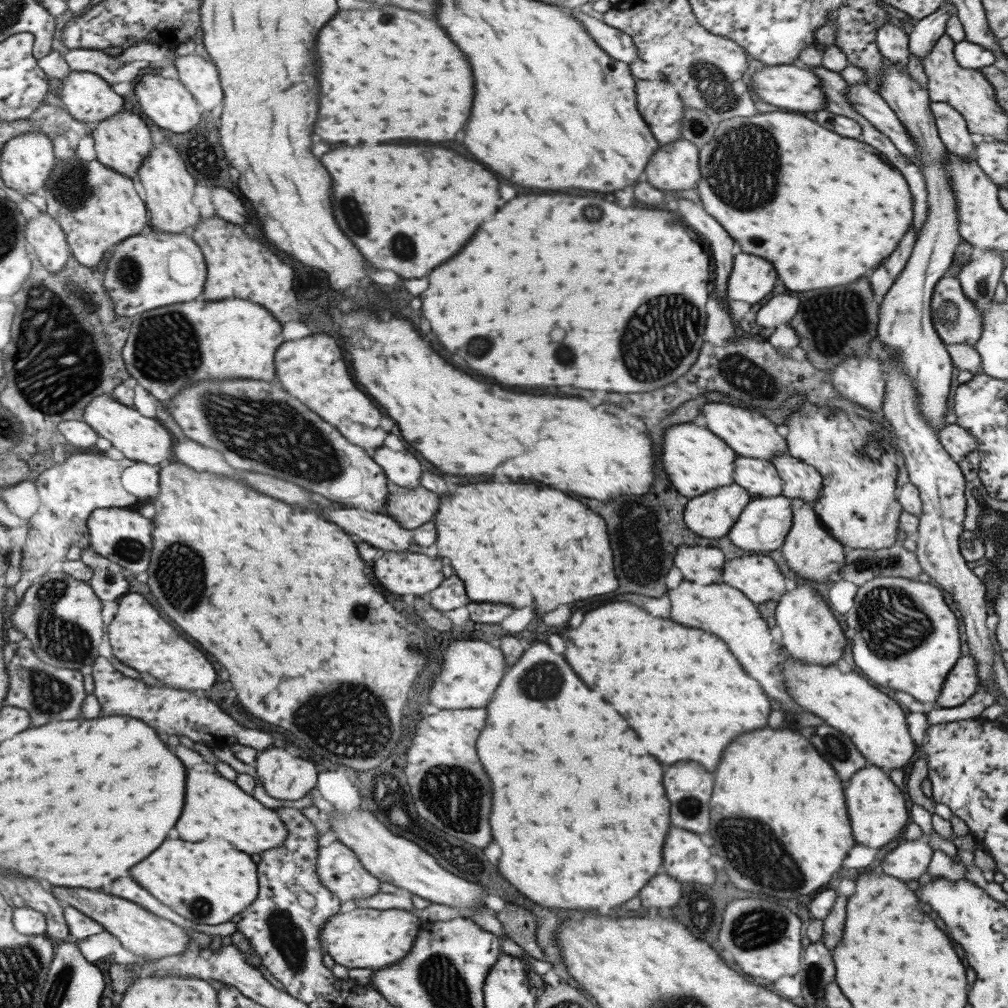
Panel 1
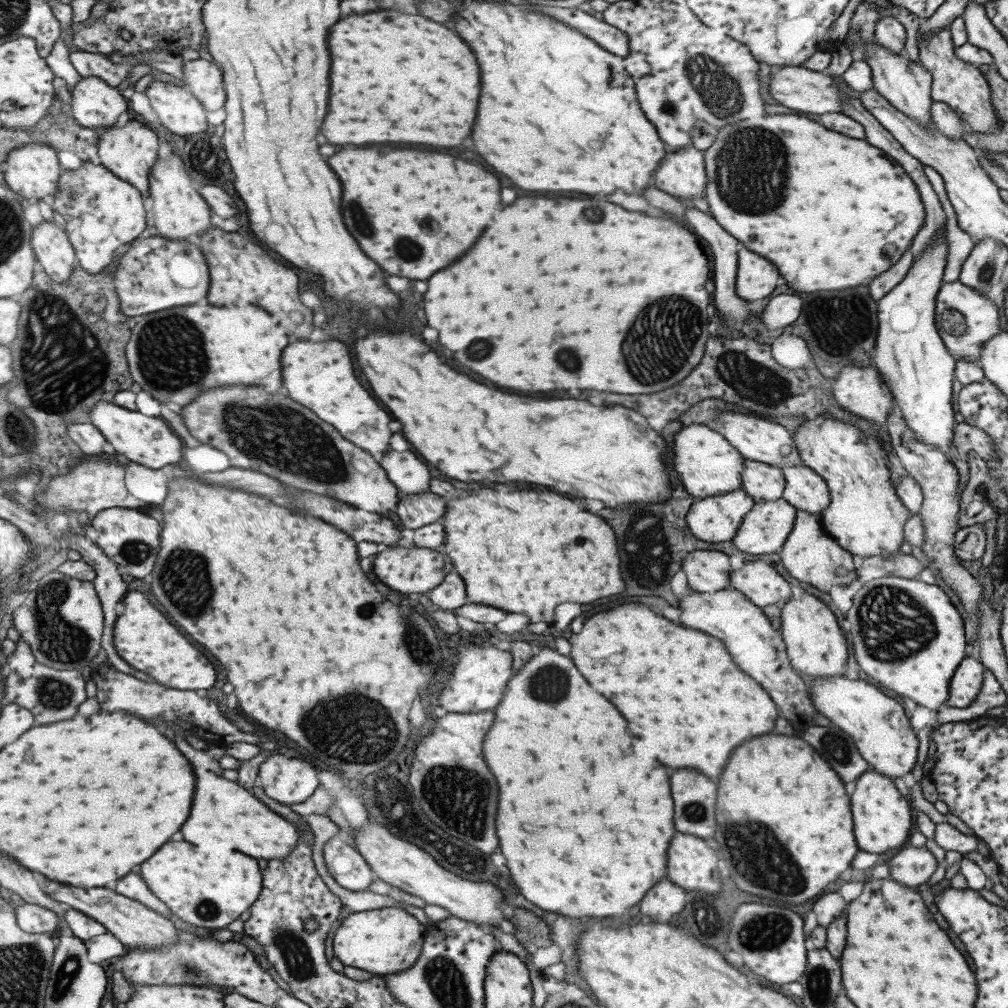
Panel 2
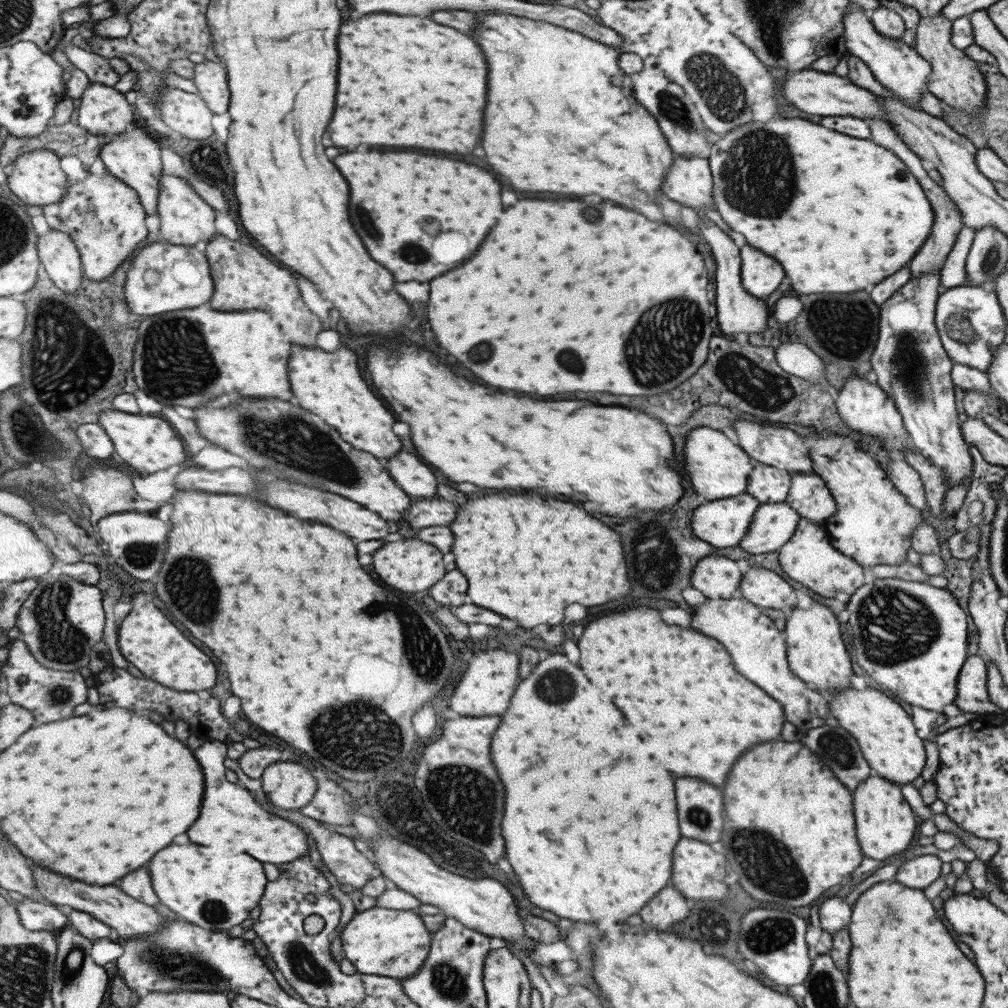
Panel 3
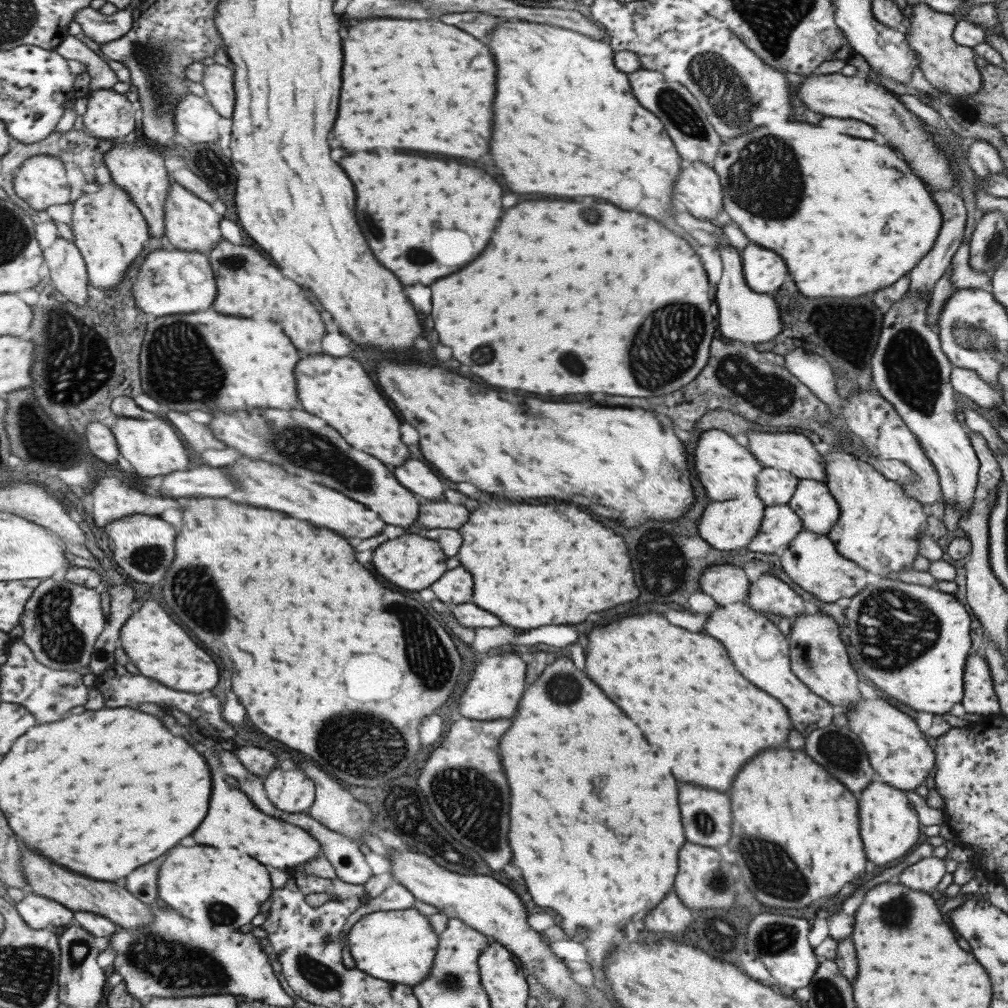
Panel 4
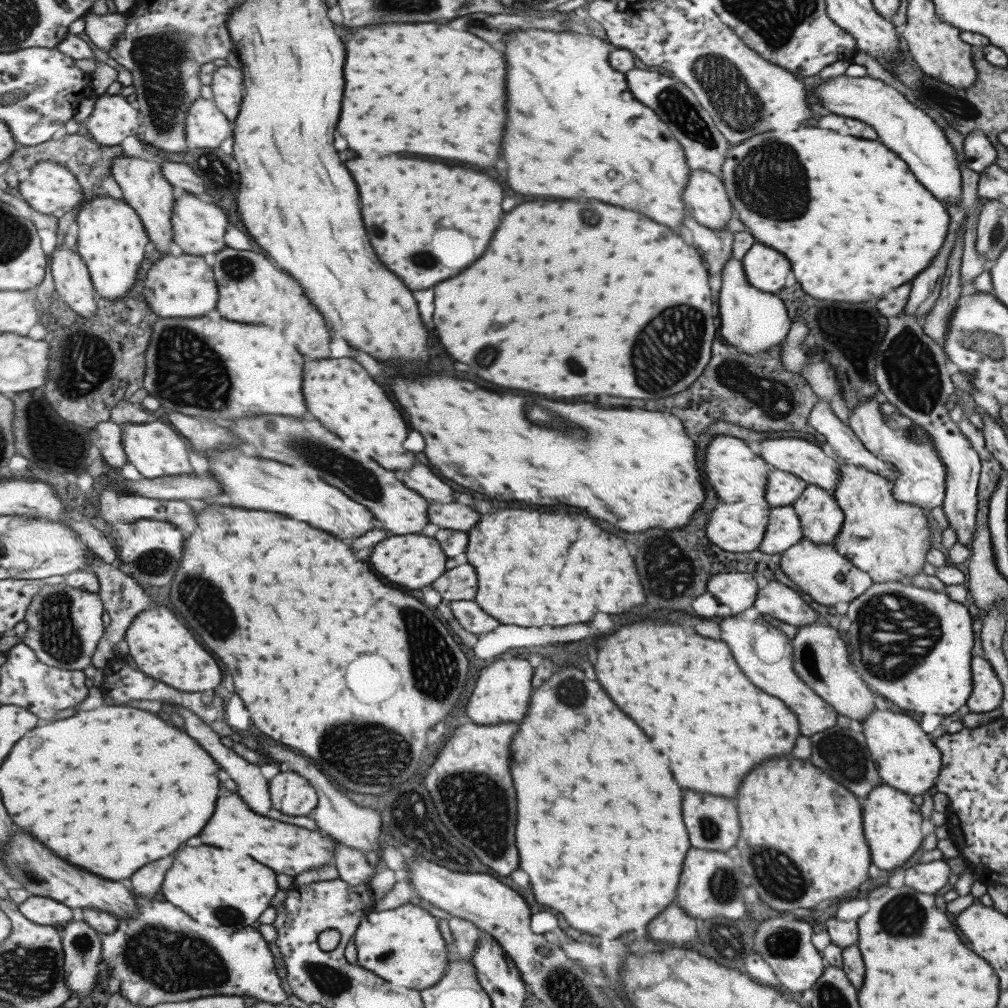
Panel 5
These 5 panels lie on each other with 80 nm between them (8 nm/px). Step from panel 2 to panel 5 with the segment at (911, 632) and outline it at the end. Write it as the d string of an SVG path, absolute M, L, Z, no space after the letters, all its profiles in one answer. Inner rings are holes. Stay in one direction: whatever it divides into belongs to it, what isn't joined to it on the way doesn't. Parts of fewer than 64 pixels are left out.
M873 582L861 596L850 601L846 615L851 620L851 634L847 638L849 644L846 644L846 651L851 666L869 690L889 698L893 704L905 710L919 714L950 714L954 717L972 691L969 666L972 656L969 651L973 646L973 632L967 608L949 599L944 592L889 582Z

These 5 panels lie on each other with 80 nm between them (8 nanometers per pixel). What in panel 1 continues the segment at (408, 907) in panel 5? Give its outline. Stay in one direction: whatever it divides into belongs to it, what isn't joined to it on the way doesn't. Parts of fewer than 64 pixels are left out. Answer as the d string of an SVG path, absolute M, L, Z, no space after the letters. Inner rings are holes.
M343 908L333 915L321 929L321 943L327 946L327 953L332 957L335 964L350 968L368 968L372 971L379 970L395 964L401 957L407 956L413 946L414 936L419 930L420 920L417 913L403 909L377 910L372 908Z

